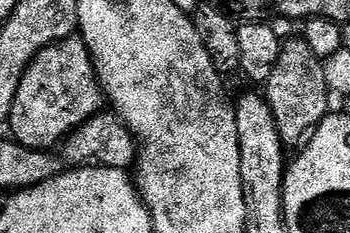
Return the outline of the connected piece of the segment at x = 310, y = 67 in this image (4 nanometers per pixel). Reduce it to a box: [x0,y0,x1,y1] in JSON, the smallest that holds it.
[265,39,332,146]

